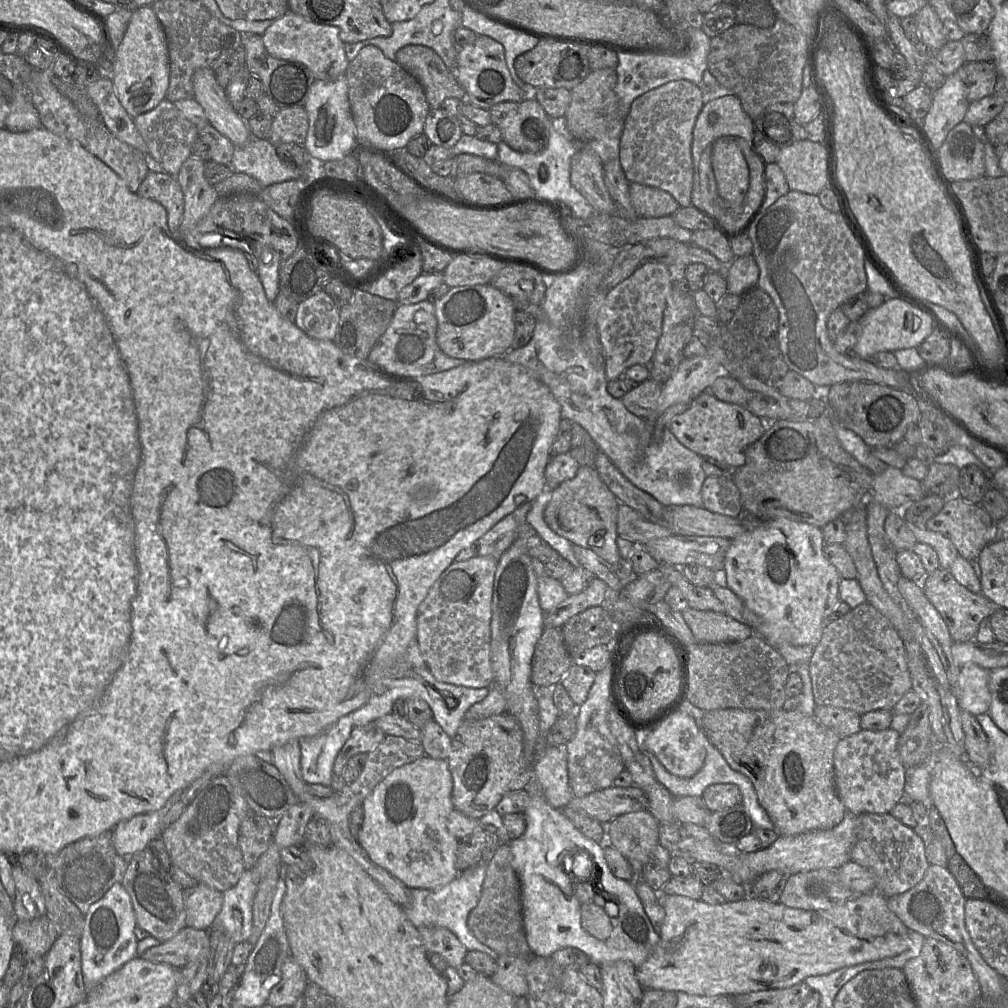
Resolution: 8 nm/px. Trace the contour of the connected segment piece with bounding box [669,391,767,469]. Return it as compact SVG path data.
M705 391L691 401L684 413L672 419L669 429L684 447L700 457L711 458L736 469L745 464L746 448L764 435L767 423L746 407L722 402L710 391Z

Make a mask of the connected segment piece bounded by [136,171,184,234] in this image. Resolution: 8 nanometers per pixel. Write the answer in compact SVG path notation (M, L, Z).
M149 171L136 194L161 204L167 213L169 230L173 234L179 233L184 214L184 196L176 177Z

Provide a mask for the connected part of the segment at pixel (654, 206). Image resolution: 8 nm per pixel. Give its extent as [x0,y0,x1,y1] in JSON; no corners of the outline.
[629,182,680,217]

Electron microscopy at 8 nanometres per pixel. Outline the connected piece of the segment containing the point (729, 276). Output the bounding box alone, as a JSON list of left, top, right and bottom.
[726,254,759,296]

